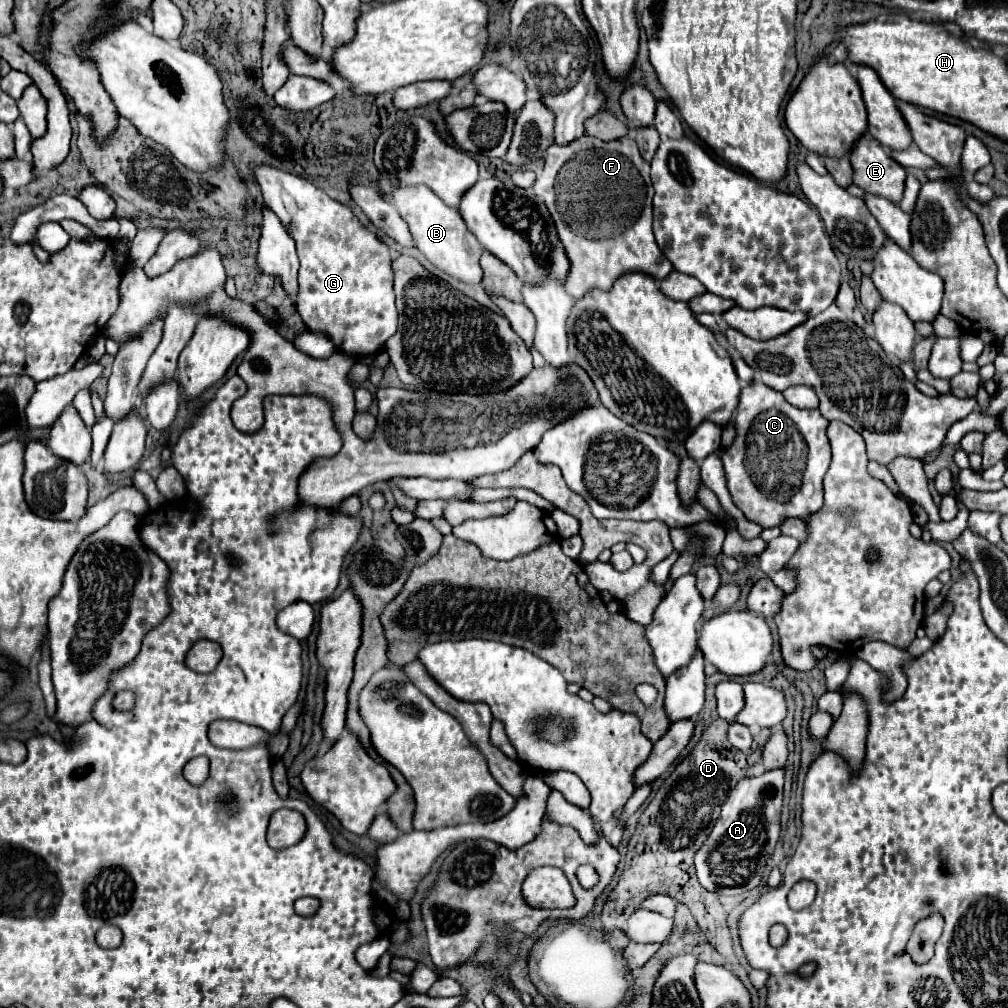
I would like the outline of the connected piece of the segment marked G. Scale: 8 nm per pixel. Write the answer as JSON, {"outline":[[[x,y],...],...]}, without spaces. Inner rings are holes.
{"outline":[[[256,166],[254,174],[264,202],[280,216],[296,242],[300,258],[298,314],[306,328],[326,334],[336,350],[348,356],[364,358],[382,352],[388,338],[396,334],[398,318],[388,246],[364,228],[348,206],[332,200],[312,182],[272,166]]]}

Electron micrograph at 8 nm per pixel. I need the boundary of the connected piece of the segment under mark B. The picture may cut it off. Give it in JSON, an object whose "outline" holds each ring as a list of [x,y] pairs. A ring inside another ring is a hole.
{"outline":[[[412,186],[412,188],[392,188],[386,194],[396,206],[402,218],[408,222],[410,232],[416,240],[418,250],[442,272],[466,282],[466,284],[478,284],[482,282],[482,268],[480,268],[480,256],[484,248],[476,240],[476,236],[466,228],[460,212],[456,208],[446,206],[430,188],[426,186]]]}

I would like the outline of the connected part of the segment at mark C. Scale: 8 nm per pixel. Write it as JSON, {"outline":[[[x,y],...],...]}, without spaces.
{"outline":[[[754,380],[750,386],[746,386],[742,390],[742,396],[740,396],[740,404],[738,404],[738,412],[736,412],[736,440],[734,444],[728,448],[728,450],[722,450],[720,452],[720,458],[724,462],[724,470],[726,470],[726,480],[728,480],[728,490],[732,494],[732,500],[736,504],[738,510],[744,512],[744,516],[762,526],[762,528],[772,528],[772,526],[778,526],[786,516],[792,516],[792,518],[806,518],[810,516],[812,512],[818,512],[822,506],[824,506],[824,492],[822,492],[822,478],[830,466],[830,442],[828,442],[828,436],[826,436],[826,426],[828,426],[828,420],[818,412],[818,410],[800,410],[792,404],[788,404],[784,400],[784,396],[768,386],[764,386],[762,380]]]}

